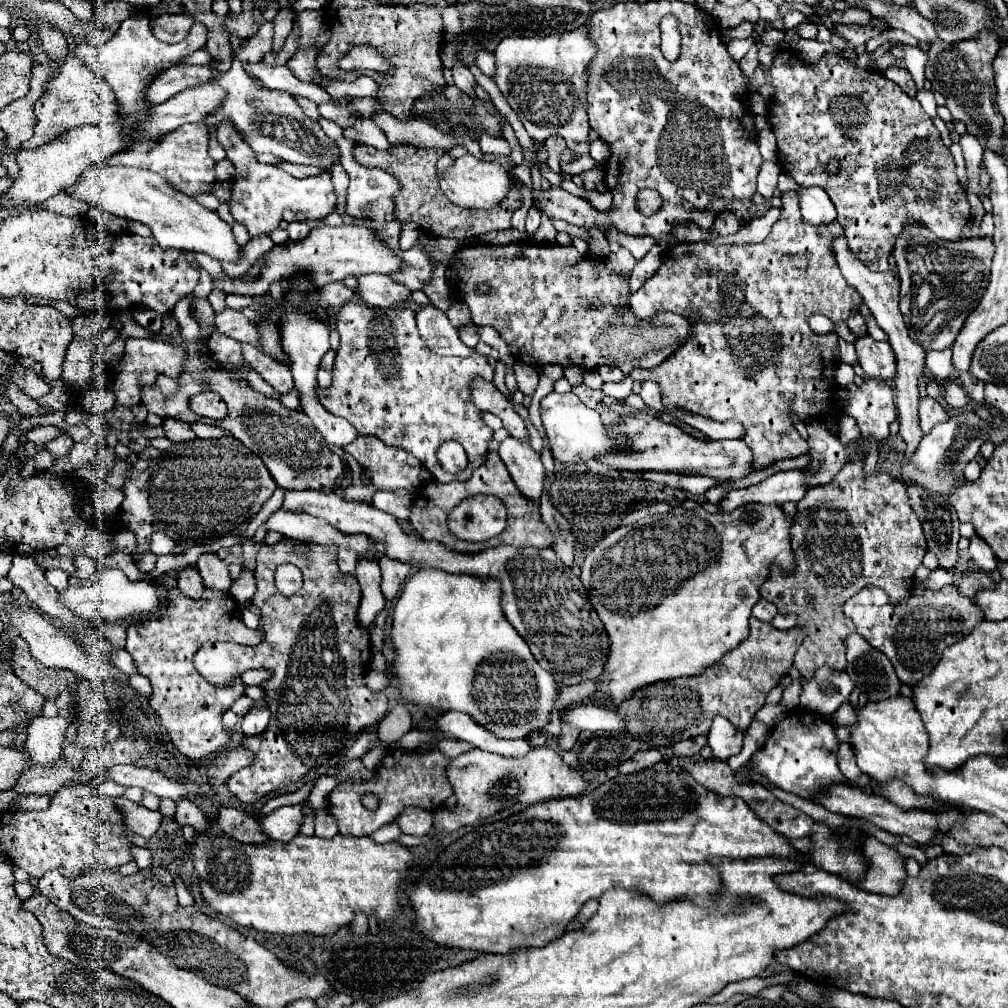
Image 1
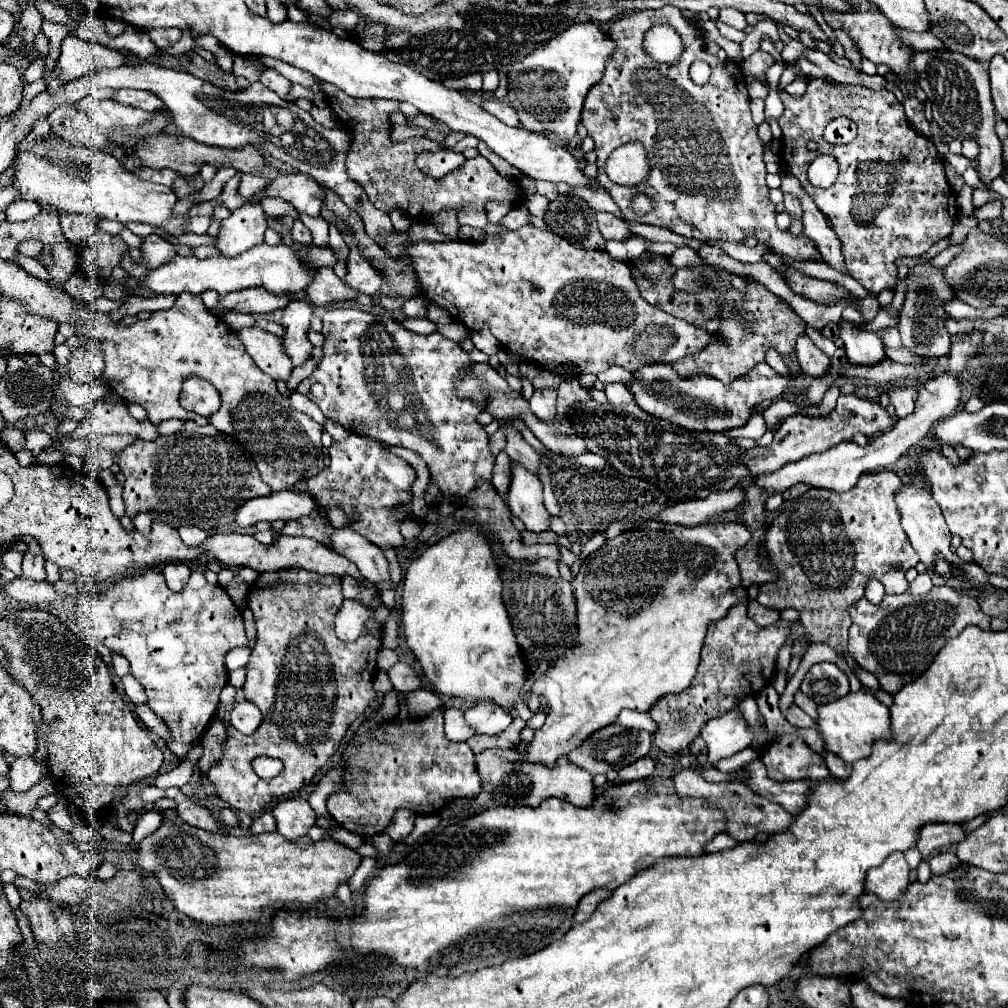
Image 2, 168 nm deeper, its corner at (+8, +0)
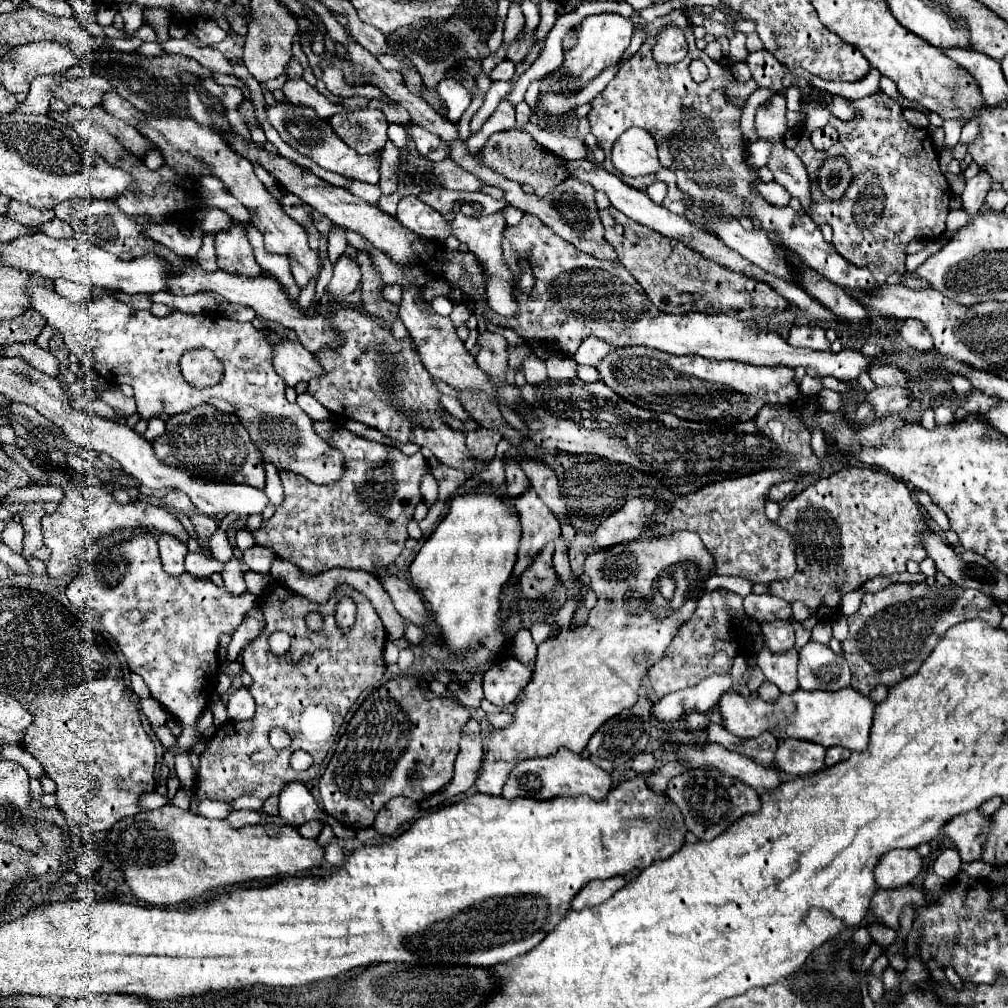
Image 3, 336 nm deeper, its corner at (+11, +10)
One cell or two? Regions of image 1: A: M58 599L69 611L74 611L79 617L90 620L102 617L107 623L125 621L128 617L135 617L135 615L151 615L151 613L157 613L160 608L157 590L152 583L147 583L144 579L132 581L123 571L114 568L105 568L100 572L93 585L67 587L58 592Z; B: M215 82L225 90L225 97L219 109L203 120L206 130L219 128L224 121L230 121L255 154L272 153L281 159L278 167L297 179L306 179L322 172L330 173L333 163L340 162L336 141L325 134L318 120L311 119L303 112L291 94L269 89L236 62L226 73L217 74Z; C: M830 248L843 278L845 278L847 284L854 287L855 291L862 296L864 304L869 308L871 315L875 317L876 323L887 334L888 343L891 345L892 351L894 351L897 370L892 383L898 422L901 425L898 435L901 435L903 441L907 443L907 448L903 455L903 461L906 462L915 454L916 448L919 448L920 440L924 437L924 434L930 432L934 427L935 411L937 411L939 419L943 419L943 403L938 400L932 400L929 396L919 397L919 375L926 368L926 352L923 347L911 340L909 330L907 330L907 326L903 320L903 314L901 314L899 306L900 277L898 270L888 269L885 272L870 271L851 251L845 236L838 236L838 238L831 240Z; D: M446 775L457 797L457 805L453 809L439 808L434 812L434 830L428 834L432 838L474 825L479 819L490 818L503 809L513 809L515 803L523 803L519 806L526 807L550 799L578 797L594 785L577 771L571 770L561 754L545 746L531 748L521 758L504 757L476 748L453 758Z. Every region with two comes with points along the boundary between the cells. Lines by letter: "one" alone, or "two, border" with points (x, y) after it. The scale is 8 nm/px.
A: one
B: two, border (281, 161), (313, 165), (322, 171)
C: two, border (920, 397), (917, 405), (917, 416), (920, 429), (924, 433)
D: one

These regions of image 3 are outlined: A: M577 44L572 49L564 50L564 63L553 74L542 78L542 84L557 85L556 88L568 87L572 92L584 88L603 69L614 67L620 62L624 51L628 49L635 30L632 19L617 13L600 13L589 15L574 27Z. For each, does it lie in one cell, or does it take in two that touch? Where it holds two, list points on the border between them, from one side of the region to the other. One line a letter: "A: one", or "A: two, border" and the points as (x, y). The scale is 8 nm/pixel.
A: one

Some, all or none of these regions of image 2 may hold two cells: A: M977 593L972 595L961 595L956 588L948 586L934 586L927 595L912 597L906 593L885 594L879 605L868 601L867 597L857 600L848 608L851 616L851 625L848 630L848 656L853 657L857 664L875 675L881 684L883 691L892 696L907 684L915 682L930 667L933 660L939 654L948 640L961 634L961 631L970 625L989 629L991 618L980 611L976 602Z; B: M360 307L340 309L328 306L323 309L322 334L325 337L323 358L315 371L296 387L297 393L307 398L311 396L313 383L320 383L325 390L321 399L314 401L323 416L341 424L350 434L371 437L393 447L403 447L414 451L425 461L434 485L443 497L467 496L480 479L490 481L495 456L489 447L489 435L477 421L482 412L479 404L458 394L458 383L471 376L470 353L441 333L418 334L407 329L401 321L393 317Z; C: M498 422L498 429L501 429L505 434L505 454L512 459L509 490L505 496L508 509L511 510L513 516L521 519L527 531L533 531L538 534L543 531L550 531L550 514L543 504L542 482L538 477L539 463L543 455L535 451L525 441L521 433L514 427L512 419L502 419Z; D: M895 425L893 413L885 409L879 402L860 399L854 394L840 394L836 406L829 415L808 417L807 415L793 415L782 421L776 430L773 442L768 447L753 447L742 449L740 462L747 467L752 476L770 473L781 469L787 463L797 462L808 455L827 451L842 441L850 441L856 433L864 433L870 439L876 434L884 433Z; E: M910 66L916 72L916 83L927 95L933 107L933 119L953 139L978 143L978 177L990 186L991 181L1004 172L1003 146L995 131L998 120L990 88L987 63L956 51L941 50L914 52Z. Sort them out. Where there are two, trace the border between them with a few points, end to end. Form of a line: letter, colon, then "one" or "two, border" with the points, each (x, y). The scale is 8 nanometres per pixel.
A: one
B: one
C: two, border (512, 460), (520, 462), (537, 474)
D: one
E: one

